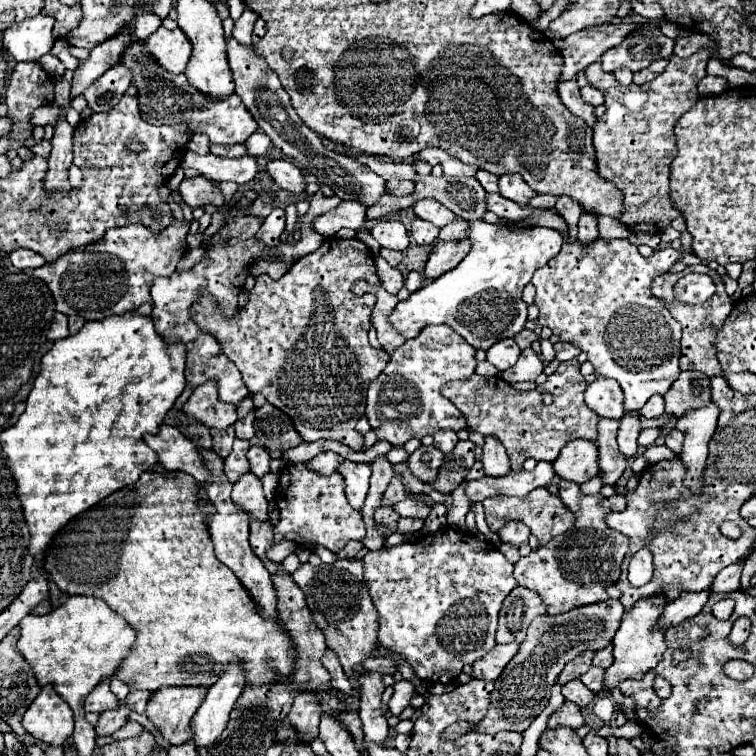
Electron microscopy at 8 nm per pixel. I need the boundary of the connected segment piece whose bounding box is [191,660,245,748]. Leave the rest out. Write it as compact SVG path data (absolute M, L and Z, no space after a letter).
M231 662L225 674L207 690L207 696L191 718L191 730L197 748L209 748L219 740L219 734L225 730L229 722L229 714L235 706L235 700L243 692L245 676L239 662Z

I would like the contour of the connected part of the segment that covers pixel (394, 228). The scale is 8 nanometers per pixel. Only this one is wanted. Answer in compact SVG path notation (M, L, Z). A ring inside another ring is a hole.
M387 218L377 220L377 224L371 228L371 236L383 248L391 248L391 250L405 250L409 244L407 228L399 220L387 220Z

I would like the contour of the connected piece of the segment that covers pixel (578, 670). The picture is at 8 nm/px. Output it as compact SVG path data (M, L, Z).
M587 650L587 652L583 652L583 654L579 654L575 660L571 660L571 662L563 668L563 672L559 674L557 684L565 684L565 682L575 680L575 678L579 678L581 674L585 674L585 672L589 670L589 666L591 666L591 658L593 658L593 652Z

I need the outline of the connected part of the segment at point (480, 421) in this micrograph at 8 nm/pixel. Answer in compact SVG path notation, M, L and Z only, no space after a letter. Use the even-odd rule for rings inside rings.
M567 360L557 366L557 370L547 378L547 382L533 390L515 390L501 376L479 376L473 374L467 380L449 382L443 386L443 396L449 398L463 412L467 426L471 428L489 428L493 436L501 440L509 458L511 470L523 470L523 462L527 458L553 462L561 448L575 438L597 438L597 414L583 402L583 392L587 382L579 372L579 360ZM549 392L553 396L553 404L545 406L541 396Z

